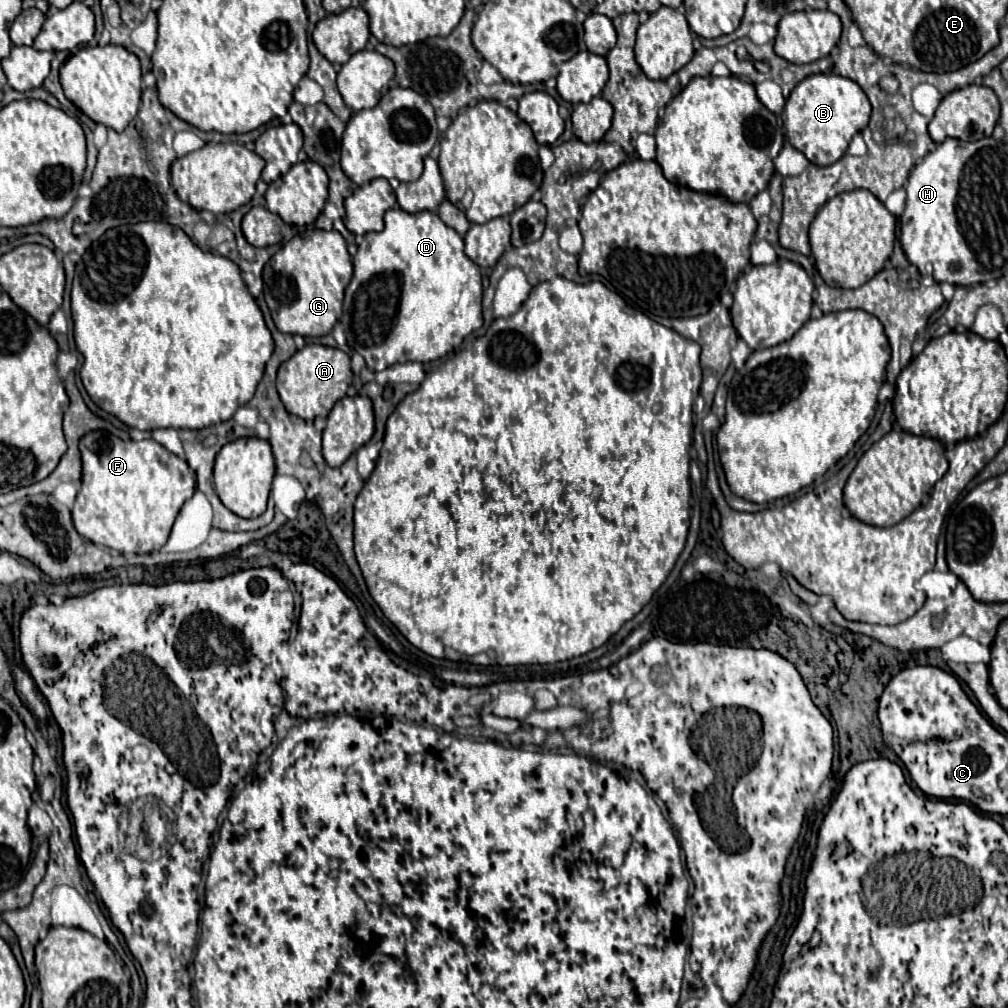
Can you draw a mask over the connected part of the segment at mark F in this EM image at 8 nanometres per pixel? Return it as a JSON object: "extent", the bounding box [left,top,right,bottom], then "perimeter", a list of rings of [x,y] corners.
{"extent":[73,431,195,555],"perimeter":[[[89,431],[79,441],[81,451],[81,489],[73,505],[73,523],[81,537],[93,541],[95,545],[109,547],[121,555],[131,553],[153,553],[159,551],[171,533],[173,521],[183,507],[183,503],[195,493],[195,473],[189,469],[187,461],[169,453],[163,445],[153,439],[143,441],[121,441],[117,435],[107,431]]]}

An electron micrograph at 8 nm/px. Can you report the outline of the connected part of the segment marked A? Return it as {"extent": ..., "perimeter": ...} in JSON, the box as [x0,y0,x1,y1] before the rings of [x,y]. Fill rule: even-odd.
{"extent":[277,345,353,423],"perimeter":[[[305,345],[301,351],[297,351],[291,359],[287,359],[279,367],[277,391],[281,395],[285,409],[291,415],[297,415],[303,421],[311,423],[315,417],[329,415],[335,401],[339,401],[347,393],[351,379],[353,379],[353,371],[347,353],[325,345]]]}

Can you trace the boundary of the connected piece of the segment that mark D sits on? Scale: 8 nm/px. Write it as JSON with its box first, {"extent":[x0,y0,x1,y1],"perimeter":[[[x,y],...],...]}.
{"extent":[341,209,483,371],"perimeter":[[[389,209],[385,213],[385,229],[381,233],[365,235],[365,241],[353,257],[353,267],[353,279],[345,289],[341,323],[349,347],[361,353],[367,367],[373,371],[383,371],[389,365],[407,361],[435,361],[459,347],[471,331],[483,325],[483,284],[479,267],[465,257],[463,237],[447,227],[433,211],[411,215],[401,209]]]}

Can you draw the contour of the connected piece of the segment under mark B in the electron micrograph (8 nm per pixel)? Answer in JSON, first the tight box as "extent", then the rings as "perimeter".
{"extent":[781,75,871,165],"perimeter":[[[811,75],[805,77],[789,95],[781,119],[785,136],[795,149],[801,149],[805,157],[815,165],[833,165],[839,161],[853,135],[863,131],[871,117],[871,103],[863,89],[841,75]]]}

